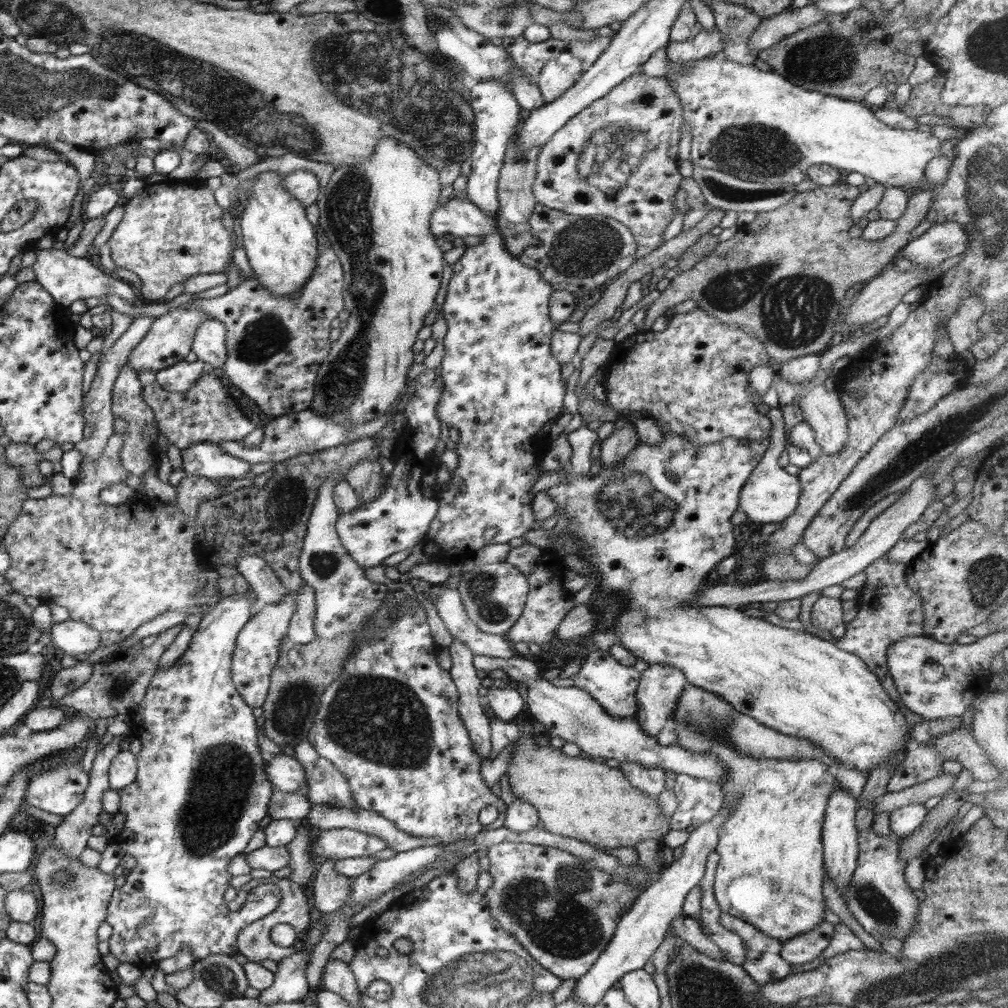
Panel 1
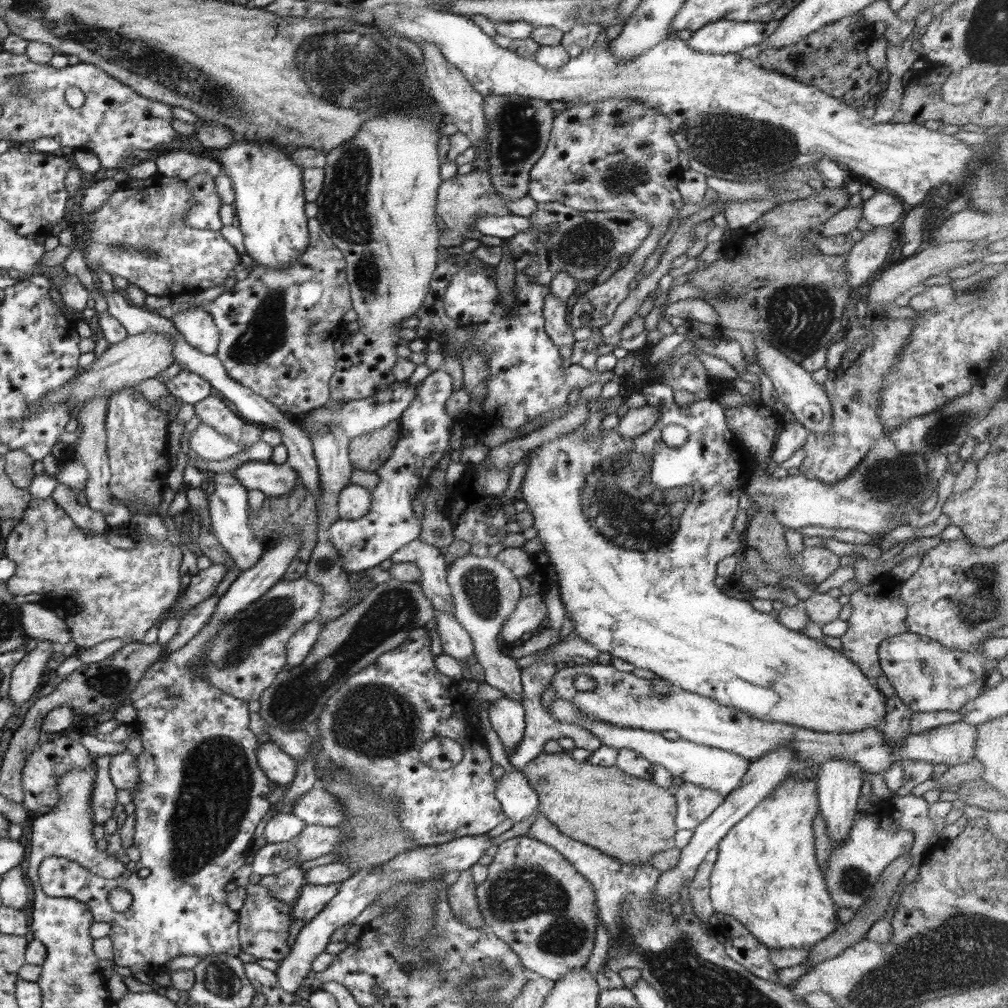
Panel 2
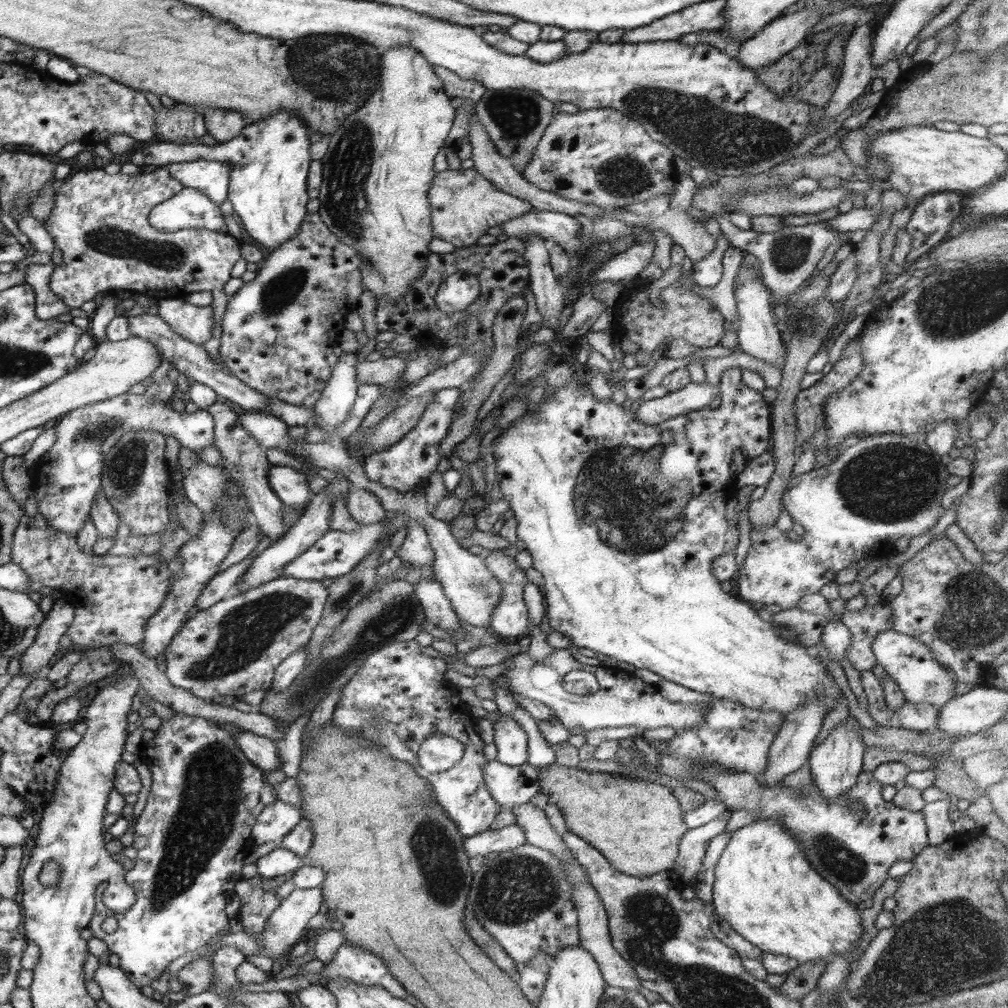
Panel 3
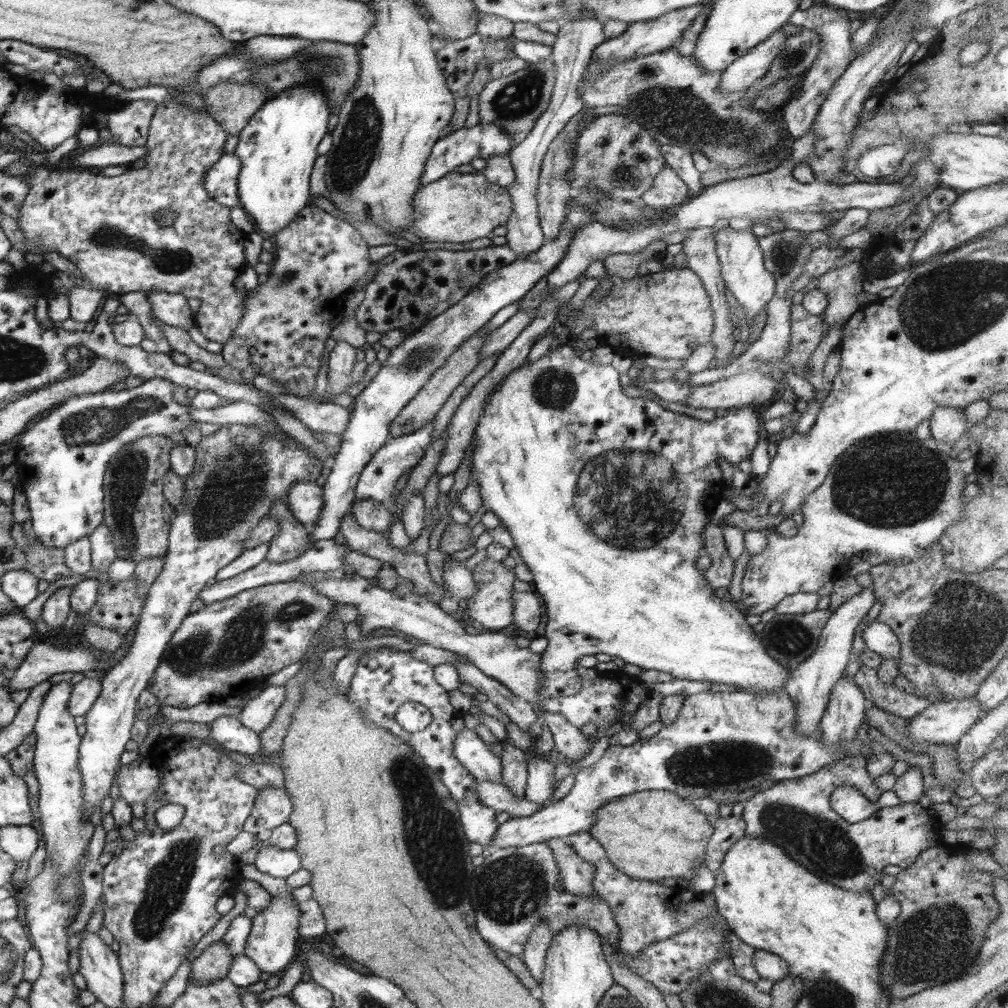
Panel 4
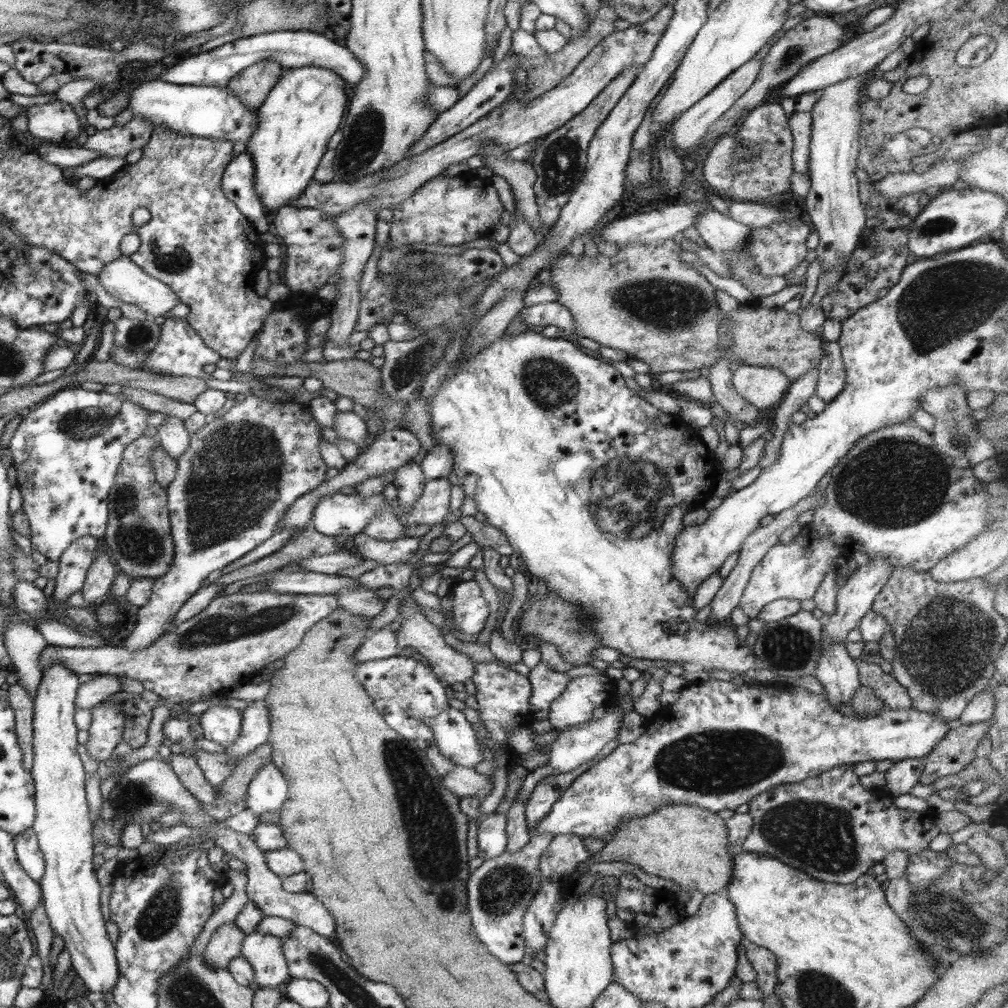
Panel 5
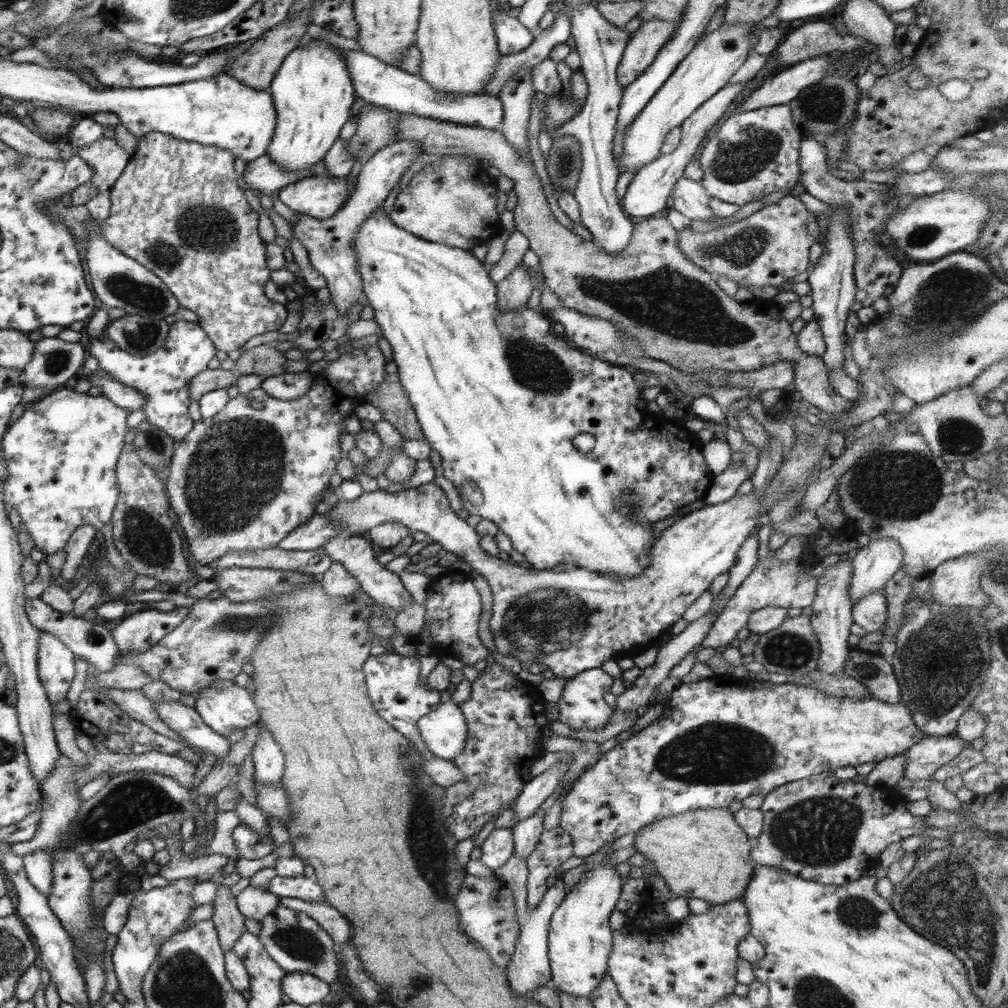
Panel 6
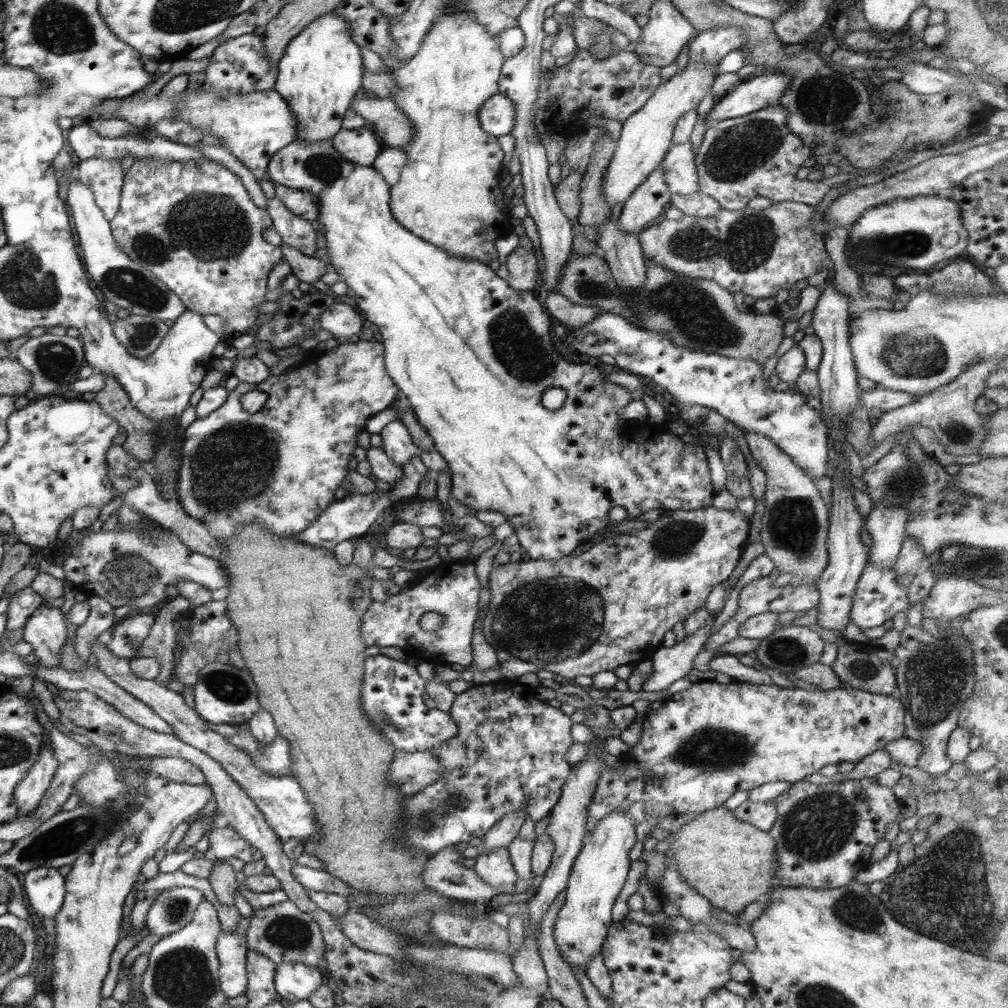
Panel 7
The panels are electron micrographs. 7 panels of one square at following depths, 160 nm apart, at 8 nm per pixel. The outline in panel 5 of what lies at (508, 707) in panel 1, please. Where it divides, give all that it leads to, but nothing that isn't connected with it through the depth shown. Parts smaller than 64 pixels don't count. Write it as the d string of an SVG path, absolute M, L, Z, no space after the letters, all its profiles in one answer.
M520 789L517 792L512 806L505 814L507 816L505 828L508 837L507 850L512 852L522 850L531 837L525 815L525 803L520 797Z

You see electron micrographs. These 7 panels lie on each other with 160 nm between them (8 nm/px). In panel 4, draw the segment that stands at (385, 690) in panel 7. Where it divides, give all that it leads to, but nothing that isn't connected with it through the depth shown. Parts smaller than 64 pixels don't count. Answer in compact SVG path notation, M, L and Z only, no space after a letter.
M464 727L459 730L452 745L454 758L460 761L466 770L478 780L489 780L490 782L503 782L501 761L486 742L476 733Z

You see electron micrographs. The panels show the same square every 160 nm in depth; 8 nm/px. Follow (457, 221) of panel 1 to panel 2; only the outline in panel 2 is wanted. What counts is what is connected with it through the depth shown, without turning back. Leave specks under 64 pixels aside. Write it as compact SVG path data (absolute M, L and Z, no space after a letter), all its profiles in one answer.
M514 215L476 217L473 222L473 228L478 232L501 239L510 239L518 233L526 232L532 225L528 217Z

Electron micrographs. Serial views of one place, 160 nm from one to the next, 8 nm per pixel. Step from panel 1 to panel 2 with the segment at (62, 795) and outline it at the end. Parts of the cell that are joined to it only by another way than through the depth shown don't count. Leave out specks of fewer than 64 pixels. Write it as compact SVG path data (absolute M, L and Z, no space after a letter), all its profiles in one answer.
M58 733L58 737L52 742L36 745L32 751L26 751L26 765L22 773L22 786L24 798L21 800L23 811L32 810L41 812L43 815L52 812L55 805L61 798L59 793L59 780L73 768L85 768L92 763L93 756L81 744L80 741L73 740L63 733Z

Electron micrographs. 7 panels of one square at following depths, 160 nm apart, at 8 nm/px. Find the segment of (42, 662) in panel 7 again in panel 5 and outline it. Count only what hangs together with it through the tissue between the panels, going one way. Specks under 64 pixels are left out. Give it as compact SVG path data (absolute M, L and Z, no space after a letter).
M55 663L51 664L48 670L43 672L42 681L38 690L36 690L36 697L33 698L33 739L34 742L34 763L32 765L31 774L33 775L34 782L37 783L37 821L33 822L32 828L37 834L37 841L42 851L45 861L45 871L40 878L39 885L42 890L42 899L44 900L44 908L46 914L50 920L50 926L55 935L60 935L65 940L65 948L68 950L71 956L72 969L76 971L77 978L86 986L88 991L95 993L101 992L113 992L112 984L117 986L117 982L120 980L120 964L117 962L117 956L114 956L114 942L108 940L108 934L106 934L106 928L104 928L104 918L102 918L102 912L100 912L100 884L98 884L98 878L94 874L94 858L95 853L92 852L92 820L90 820L90 810L88 810L88 802L86 802L86 778L84 778L84 766L82 766L82 760L80 760L80 754L76 750L78 746L78 740L76 740L76 726L74 726L74 698L76 698L76 690L80 689L80 680L76 673L70 671L63 664Z

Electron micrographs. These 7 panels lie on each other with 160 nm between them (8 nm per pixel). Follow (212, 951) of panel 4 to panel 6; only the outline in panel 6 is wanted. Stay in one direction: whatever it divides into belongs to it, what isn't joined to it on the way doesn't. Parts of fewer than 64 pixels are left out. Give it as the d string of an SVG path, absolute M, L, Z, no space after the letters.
M218 885L216 898L212 903L214 904L214 914L211 921L220 934L222 950L230 950L234 948L237 940L246 930L245 916L239 911L236 897L232 895L230 886Z

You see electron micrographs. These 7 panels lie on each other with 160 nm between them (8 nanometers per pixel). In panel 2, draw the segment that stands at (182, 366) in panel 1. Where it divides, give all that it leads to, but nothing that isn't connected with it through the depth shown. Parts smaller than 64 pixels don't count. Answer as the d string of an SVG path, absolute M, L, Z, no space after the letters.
M182 369L172 379L167 380L165 385L169 395L180 398L185 404L196 404L216 393L213 386L210 386L210 383L206 382L202 375L191 370Z

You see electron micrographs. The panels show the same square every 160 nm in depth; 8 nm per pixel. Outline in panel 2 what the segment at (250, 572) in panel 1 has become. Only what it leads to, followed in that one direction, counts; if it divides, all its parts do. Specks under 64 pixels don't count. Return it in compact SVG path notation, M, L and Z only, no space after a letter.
M210 473L209 479L201 489L209 498L209 515L215 537L229 554L229 558L233 560L233 565L237 566L241 572L246 572L262 558L265 552L262 543L252 535L252 528L247 519L249 515L248 490L231 473Z

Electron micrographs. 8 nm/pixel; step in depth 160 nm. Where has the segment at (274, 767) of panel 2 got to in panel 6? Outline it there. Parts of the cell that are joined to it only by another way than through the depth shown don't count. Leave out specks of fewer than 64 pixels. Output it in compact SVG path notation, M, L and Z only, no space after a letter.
M235 680L212 683L198 692L196 712L214 732L228 737L236 730L255 726L260 720L255 699L250 697L247 686L240 688Z

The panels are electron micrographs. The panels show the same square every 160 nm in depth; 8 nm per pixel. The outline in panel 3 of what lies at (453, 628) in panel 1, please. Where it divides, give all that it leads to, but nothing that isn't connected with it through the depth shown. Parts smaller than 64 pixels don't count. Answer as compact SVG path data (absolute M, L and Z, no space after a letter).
M415 520L408 521L408 533L403 544L394 549L395 556L403 562L409 562L413 567L421 568L427 578L435 578L433 562L435 554L427 533L423 526Z

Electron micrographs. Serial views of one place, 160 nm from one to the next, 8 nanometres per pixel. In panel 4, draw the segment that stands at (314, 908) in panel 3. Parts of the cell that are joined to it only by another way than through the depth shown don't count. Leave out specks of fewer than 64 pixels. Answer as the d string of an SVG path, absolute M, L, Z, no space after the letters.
M242 863L240 877L243 880L260 883L274 897L274 900L264 910L251 918L252 928L245 942L245 955L258 965L261 972L268 972L271 976L279 976L298 958L299 951L297 942L300 939L298 934L300 909L291 894L291 886L288 886L285 878L276 878L260 872L255 867L255 863Z

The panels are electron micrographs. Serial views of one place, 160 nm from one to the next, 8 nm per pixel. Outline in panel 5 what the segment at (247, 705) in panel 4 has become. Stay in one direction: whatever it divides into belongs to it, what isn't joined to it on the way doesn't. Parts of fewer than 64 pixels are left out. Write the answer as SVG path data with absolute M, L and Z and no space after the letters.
M264 699L253 701L240 711L242 715L241 735L236 739L236 743L226 747L226 758L234 766L240 764L240 760L248 756L254 748L266 744L271 733L269 710Z

